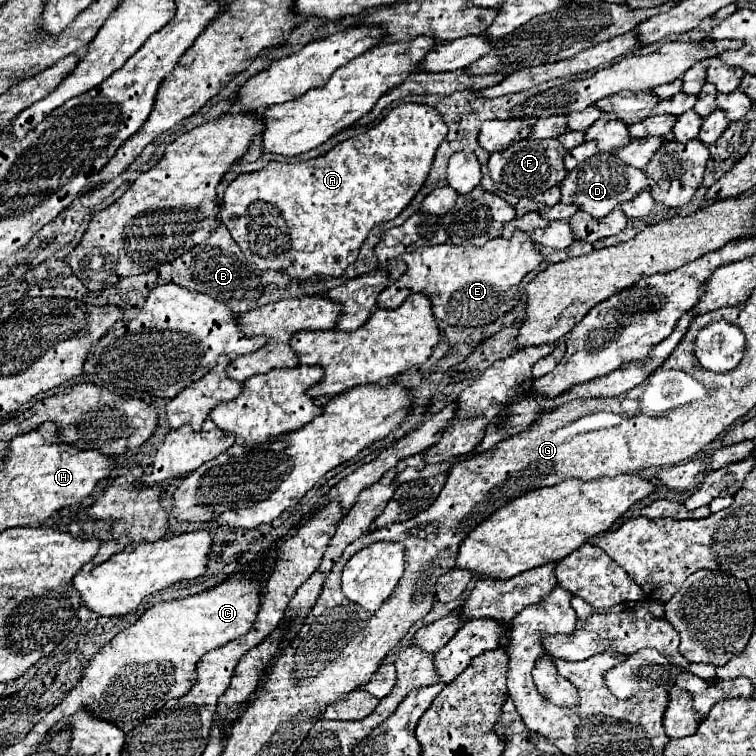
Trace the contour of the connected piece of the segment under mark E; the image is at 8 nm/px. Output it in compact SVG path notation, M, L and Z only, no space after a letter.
M514 234L514 238L508 240L488 240L482 248L452 244L418 248L404 254L404 262L406 274L382 290L376 300L376 308L398 308L414 292L434 292L430 294L430 300L438 298L434 300L434 316L440 318L440 322L454 326L476 326L474 322L494 322L514 306L520 296L518 284L528 272L538 268L542 256L530 238Z

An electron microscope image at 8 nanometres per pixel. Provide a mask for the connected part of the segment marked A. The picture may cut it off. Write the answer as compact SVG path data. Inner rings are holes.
M400 104L392 108L378 126L336 144L324 156L298 164L268 162L262 170L240 174L230 182L230 188L224 190L220 220L230 230L246 260L256 264L258 270L282 270L290 278L310 278L314 274L342 276L346 268L356 262L368 232L376 224L396 218L410 204L426 180L446 132L448 126L432 106Z

